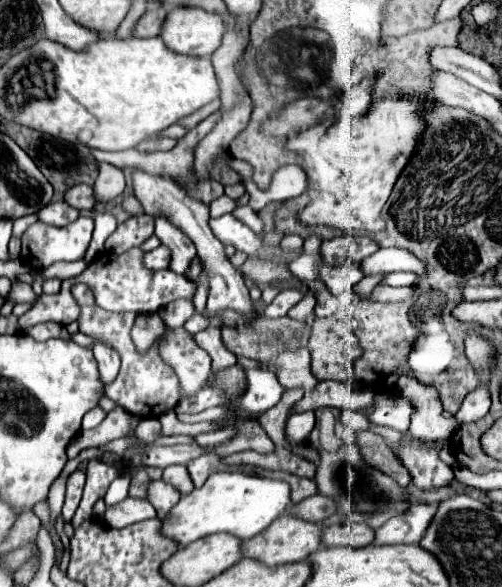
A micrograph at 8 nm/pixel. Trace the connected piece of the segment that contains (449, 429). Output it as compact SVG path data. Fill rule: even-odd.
M410 377L398 381L400 393L414 403L414 415L410 419L410 433L420 441L450 439L458 429L456 419L442 417L442 403L438 401L436 389L426 389ZM404 387L404 389L402 389Z

